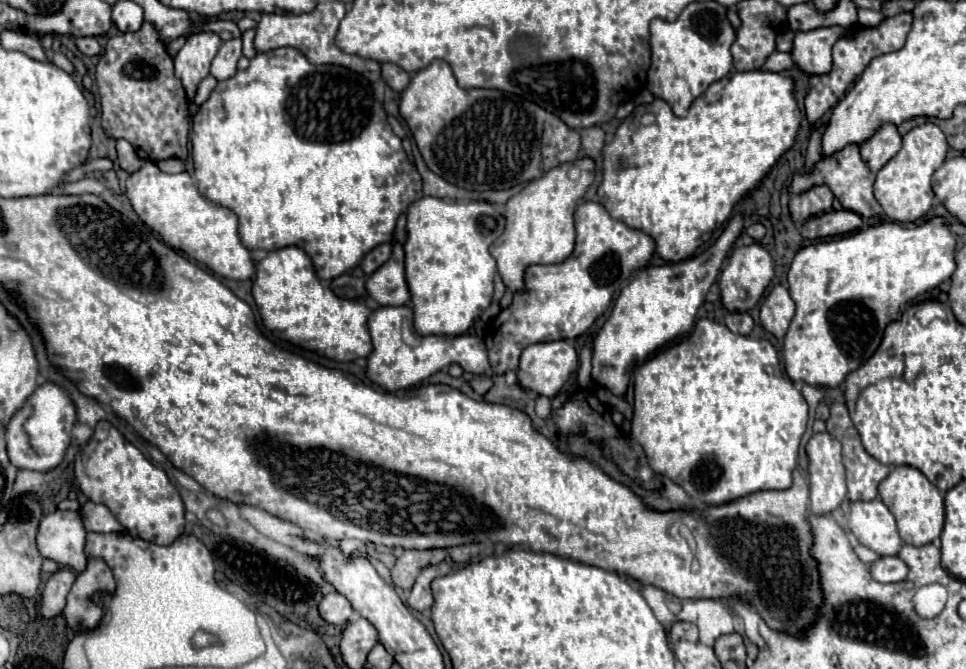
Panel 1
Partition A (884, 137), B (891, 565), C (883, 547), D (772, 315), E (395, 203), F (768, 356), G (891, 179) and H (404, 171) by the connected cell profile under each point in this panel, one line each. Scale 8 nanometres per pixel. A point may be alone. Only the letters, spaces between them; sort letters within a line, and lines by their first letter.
A
B
C
D
E H
F
G

